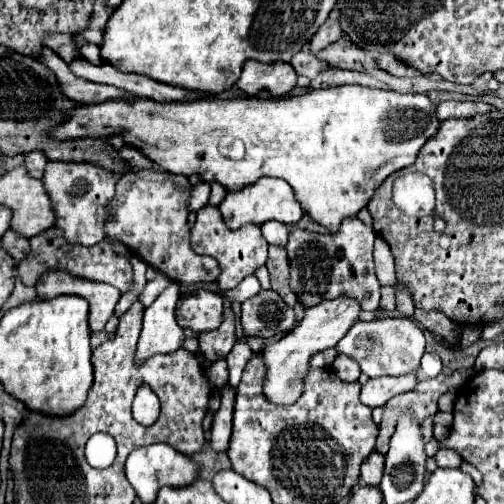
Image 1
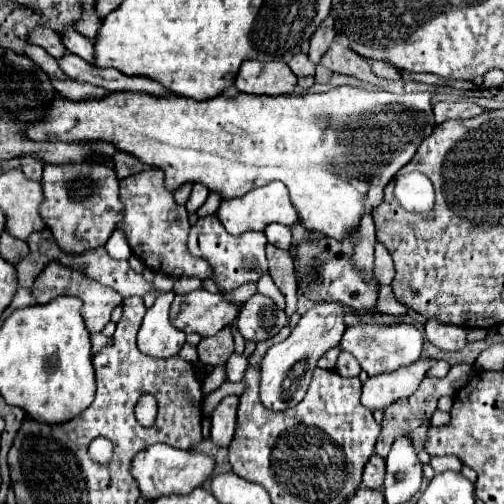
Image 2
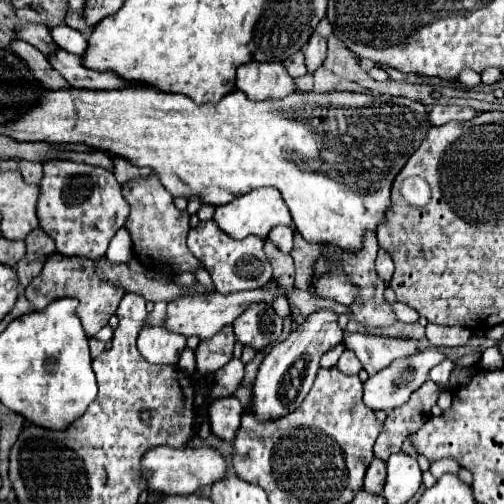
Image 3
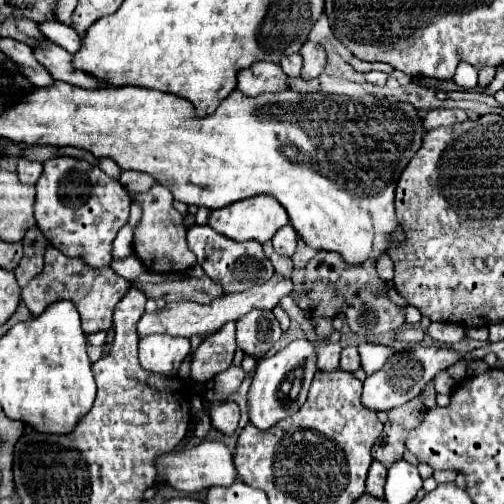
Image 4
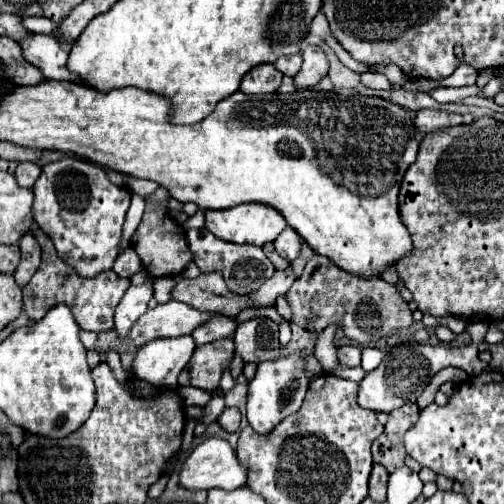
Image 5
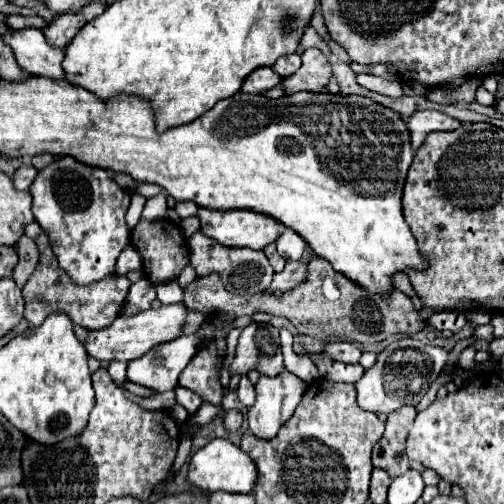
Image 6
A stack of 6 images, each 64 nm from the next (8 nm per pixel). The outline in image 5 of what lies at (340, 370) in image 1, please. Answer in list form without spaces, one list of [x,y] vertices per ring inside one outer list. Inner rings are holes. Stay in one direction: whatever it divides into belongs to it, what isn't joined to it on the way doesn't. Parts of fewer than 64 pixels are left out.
[[[350,344],[338,346],[336,356],[338,356],[338,362],[344,366],[360,366],[360,348],[358,346],[350,346]]]

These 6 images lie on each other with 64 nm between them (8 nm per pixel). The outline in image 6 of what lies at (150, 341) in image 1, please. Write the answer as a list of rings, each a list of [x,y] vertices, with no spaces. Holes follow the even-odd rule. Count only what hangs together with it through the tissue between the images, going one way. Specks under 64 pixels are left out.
[[[180,336],[172,342],[158,344],[152,352],[128,362],[128,380],[154,392],[174,390],[180,372],[188,366],[192,356],[198,352],[200,336]]]

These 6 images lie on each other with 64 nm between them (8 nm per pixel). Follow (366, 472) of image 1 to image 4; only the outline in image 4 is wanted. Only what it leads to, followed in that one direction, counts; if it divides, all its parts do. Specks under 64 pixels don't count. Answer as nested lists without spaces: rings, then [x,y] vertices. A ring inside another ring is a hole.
[[[374,460],[370,466],[370,472],[368,472],[366,492],[374,498],[382,498],[384,496],[384,482],[386,482],[386,466]]]

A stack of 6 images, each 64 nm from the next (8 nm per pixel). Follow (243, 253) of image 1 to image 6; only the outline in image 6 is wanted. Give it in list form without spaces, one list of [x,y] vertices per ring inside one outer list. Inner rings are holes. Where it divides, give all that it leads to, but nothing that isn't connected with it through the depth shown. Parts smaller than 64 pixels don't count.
[[[198,230],[192,238],[188,238],[188,252],[190,252],[190,266],[194,268],[196,276],[202,278],[216,272],[230,294],[256,294],[268,290],[272,284],[274,270],[262,250],[256,252],[248,248],[224,248],[214,240],[208,240],[208,236],[204,236]]]

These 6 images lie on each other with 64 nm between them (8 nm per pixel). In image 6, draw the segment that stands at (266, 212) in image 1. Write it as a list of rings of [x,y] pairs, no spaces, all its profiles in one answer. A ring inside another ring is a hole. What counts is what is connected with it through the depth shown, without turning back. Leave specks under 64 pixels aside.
[[[198,208],[196,216],[200,218],[200,230],[226,248],[262,250],[284,232],[280,222],[248,210],[218,212]]]

